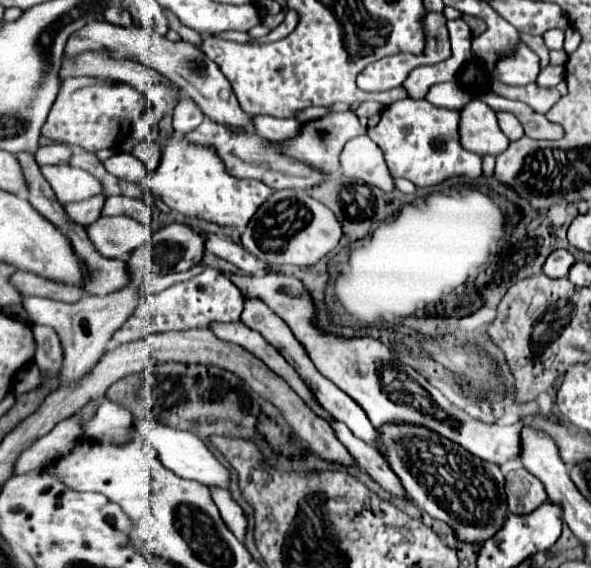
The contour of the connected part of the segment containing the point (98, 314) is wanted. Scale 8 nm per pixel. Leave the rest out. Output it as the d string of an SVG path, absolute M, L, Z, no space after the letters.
M130 280L124 288L112 292L112 294L106 294L106 296L88 294L74 304L56 302L56 300L38 298L38 296L22 298L24 310L28 312L28 320L32 320L32 324L42 324L42 326L54 328L62 342L64 366L60 370L60 386L70 386L70 384L78 382L82 376L86 376L98 364L102 354L106 354L112 334L128 320L128 316L134 312L134 308L138 308L138 304L142 304L142 300L144 300L142 284L134 282L134 280Z

